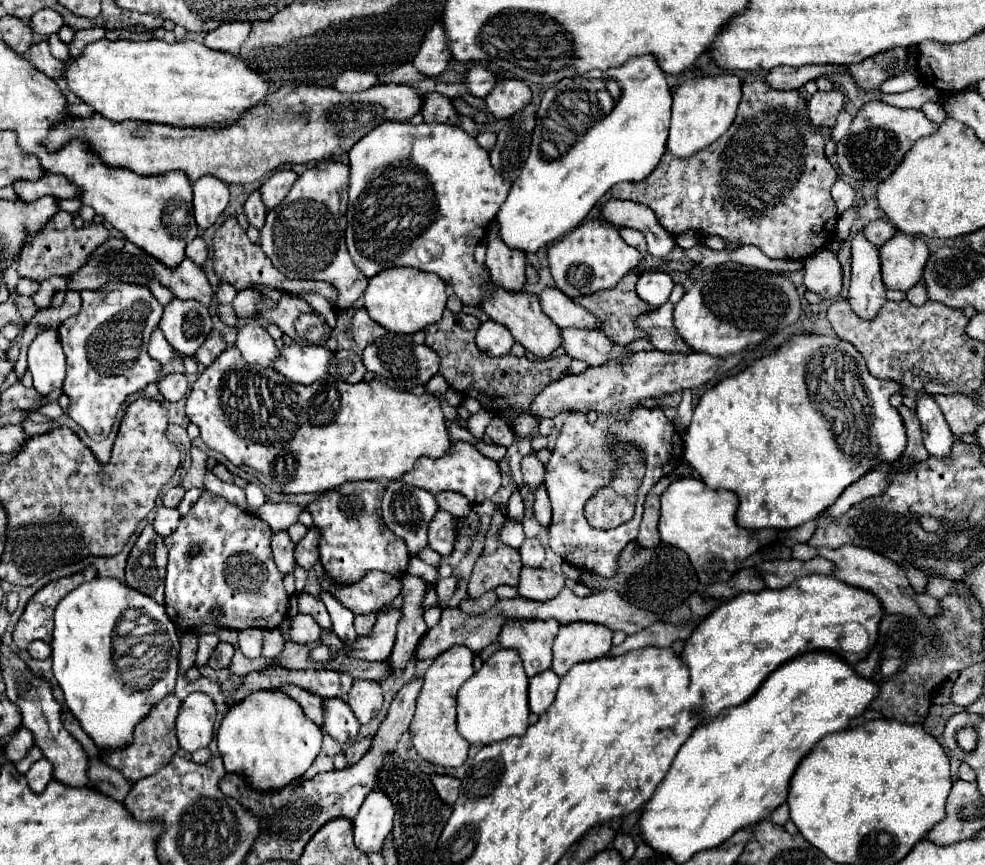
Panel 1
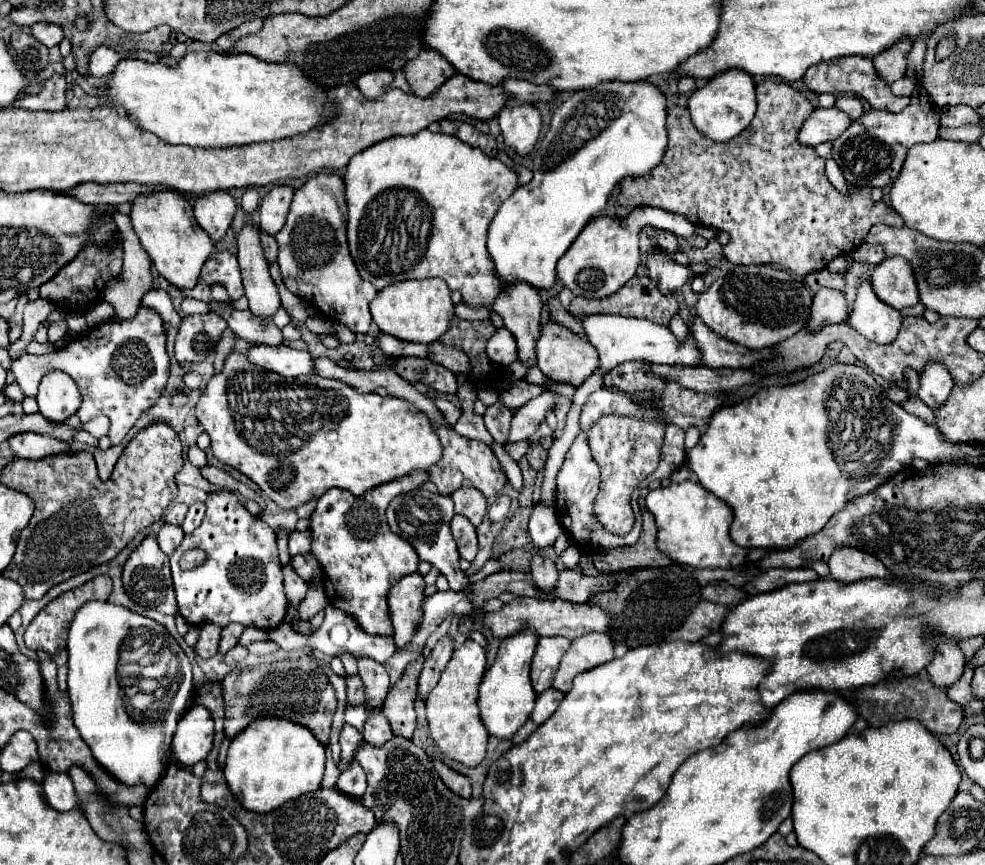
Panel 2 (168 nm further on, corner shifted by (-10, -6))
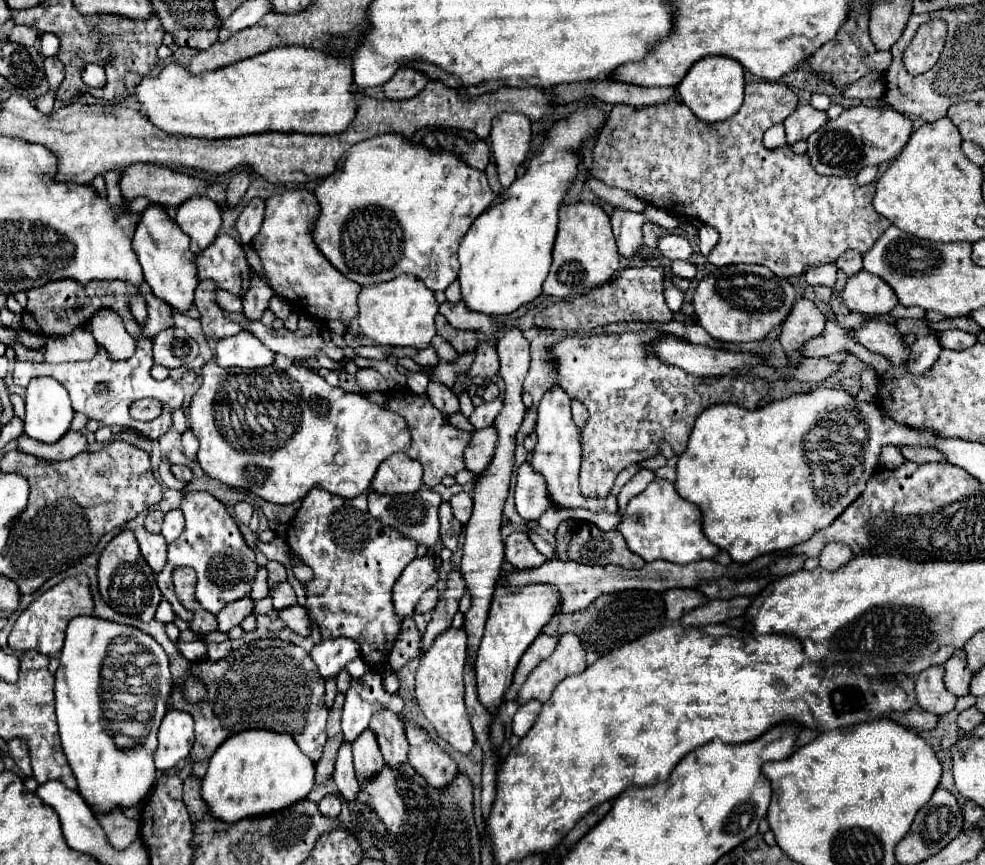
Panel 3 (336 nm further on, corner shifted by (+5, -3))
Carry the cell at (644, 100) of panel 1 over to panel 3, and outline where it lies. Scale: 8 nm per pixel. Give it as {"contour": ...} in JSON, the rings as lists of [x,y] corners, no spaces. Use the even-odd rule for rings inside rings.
{"contour":[[[583,107],[569,119],[559,121],[531,159],[527,173],[473,221],[459,245],[461,269],[457,277],[463,303],[469,311],[509,315],[541,295],[541,285],[551,267],[551,249],[559,221],[557,211],[571,181],[577,177],[579,159],[575,151],[589,141],[589,135],[601,123],[605,123],[605,117],[599,107]]]}

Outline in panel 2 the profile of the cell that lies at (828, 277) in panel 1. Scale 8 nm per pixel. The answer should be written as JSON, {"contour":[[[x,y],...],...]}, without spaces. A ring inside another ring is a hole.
{"contour":[[[820,288],[814,294],[812,316],[810,316],[808,328],[820,330],[824,324],[842,322],[846,316],[848,316],[848,306],[846,306],[844,294],[834,288]]]}

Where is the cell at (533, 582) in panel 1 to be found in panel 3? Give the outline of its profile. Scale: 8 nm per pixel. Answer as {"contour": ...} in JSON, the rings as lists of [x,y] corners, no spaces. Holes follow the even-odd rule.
{"contour":[[[515,531],[507,537],[505,541],[505,559],[517,567],[517,569],[527,569],[527,567],[539,567],[547,559],[535,549],[531,543],[529,535],[523,531]]]}

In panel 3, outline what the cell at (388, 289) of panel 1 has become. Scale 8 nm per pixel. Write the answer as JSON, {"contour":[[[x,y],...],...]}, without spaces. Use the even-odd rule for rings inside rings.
{"contour":[[[399,275],[389,283],[363,287],[358,295],[358,306],[357,322],[361,331],[377,345],[425,349],[435,337],[435,315],[439,311],[439,303],[435,301],[433,291],[415,275]]]}

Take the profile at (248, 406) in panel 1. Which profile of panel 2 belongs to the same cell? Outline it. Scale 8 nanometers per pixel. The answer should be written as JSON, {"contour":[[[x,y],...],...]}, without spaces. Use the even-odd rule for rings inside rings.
{"contour":[[[232,352],[226,362],[224,362],[224,370],[220,374],[214,374],[212,380],[208,382],[206,390],[202,392],[198,404],[196,404],[196,418],[198,422],[202,424],[204,432],[210,436],[212,440],[212,448],[214,448],[214,456],[224,462],[224,464],[230,464],[234,466],[234,462],[238,462],[238,470],[244,472],[250,480],[254,480],[262,492],[274,500],[280,508],[296,508],[312,498],[320,498],[326,490],[330,488],[344,488],[344,490],[350,490],[352,494],[360,496],[362,492],[374,488],[374,486],[380,486],[380,484],[386,484],[386,482],[392,482],[396,478],[404,478],[408,476],[412,470],[430,470],[430,466],[434,466],[440,458],[442,458],[442,446],[440,446],[440,440],[438,440],[438,434],[434,432],[432,428],[432,422],[428,420],[428,416],[424,412],[420,412],[418,408],[414,406],[408,406],[406,400],[402,398],[396,398],[396,396],[380,396],[376,392],[372,394],[360,394],[356,390],[352,390],[350,386],[342,384],[340,380],[330,380],[330,378],[322,378],[322,376],[304,376],[304,378],[284,378],[276,372],[268,372],[264,370],[262,366],[256,366],[252,362],[248,362],[246,354],[240,354],[240,352]]]}

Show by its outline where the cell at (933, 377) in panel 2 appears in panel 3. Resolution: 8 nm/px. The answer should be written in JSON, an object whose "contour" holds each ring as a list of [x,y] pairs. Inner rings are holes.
{"contour":[[[935,333],[919,335],[917,341],[911,347],[909,371],[911,373],[925,373],[925,371],[929,371],[933,367],[933,363],[937,361],[939,353],[941,353],[941,345],[939,345]]]}

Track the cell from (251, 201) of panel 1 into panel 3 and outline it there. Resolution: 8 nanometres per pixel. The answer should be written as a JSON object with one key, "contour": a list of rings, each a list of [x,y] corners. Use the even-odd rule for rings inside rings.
{"contour":[[[251,275],[251,289],[243,297],[243,313],[249,313],[249,319],[261,319],[269,307],[273,289],[261,281],[257,275]]]}

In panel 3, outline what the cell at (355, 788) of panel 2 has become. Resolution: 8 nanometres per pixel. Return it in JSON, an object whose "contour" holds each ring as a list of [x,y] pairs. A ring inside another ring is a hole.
{"contour":[[[327,795],[321,803],[319,803],[319,811],[325,817],[337,817],[341,813],[341,799],[335,795]]]}

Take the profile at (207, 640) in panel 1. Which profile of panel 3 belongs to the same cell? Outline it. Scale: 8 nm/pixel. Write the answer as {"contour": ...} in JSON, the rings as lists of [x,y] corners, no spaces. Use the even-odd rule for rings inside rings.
{"contour":[[[247,595],[245,599],[239,599],[237,603],[229,603],[229,607],[223,607],[223,611],[217,615],[219,631],[227,633],[231,627],[241,625],[241,621],[253,613],[253,599]]]}

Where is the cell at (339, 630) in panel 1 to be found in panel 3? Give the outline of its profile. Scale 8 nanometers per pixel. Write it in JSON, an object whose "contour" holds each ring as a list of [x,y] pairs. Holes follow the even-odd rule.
{"contour":[[[365,673],[361,679],[353,679],[343,707],[343,741],[353,743],[353,739],[367,729],[371,715],[379,709],[391,709],[397,715],[403,715],[405,701],[401,695],[385,693],[377,673]]]}

